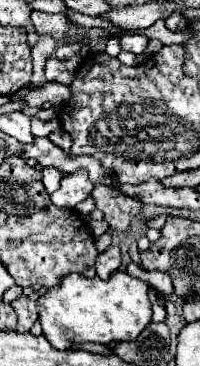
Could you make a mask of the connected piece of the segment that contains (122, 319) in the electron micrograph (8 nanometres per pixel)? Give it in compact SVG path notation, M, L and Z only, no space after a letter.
M113 272L109 280L85 278L83 274L69 274L59 288L47 290L37 300L39 322L43 336L55 350L69 350L73 344L99 342L115 344L123 340L135 340L151 324L149 284L141 282L125 272Z

